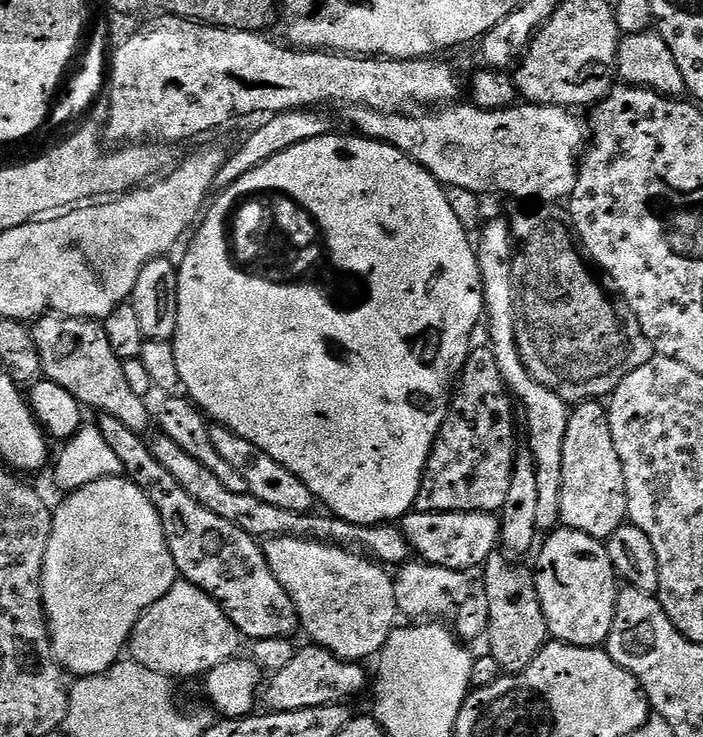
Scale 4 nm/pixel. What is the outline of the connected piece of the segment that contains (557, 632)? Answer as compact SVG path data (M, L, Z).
M563 526L557 527L545 540L548 541L538 548L540 572L538 568L535 577L549 637L583 648L607 645L618 595L618 577L607 547L590 534Z

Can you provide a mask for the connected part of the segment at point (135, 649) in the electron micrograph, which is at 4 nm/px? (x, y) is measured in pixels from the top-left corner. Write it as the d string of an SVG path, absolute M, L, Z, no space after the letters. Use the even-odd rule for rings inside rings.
M177 579L176 585L172 587L150 610L138 618L138 622L132 631L130 641L131 659L143 668L149 668L155 672L173 674L175 677L190 676L194 672L206 674L214 666L233 659L240 648L242 635L239 629L232 624L231 618L227 616L225 608L215 600L208 592L204 592L199 586L189 584L186 579Z

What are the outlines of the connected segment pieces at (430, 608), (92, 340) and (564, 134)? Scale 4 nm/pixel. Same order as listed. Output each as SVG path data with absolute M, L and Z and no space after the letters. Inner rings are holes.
M412 560L399 567L395 573L395 604L401 615L420 618L430 614L450 614L456 616L461 634L466 638L480 637L487 631L489 622L489 602L483 585L472 582L467 573L459 569L438 567L421 560Z
M45 314L31 325L30 331L36 353L40 355L43 379L69 391L85 409L93 408L96 414L118 418L118 422L130 426L130 430L135 432L145 431L144 427L148 424L145 397L130 390L130 382L126 382L124 361L114 354L114 346L110 346L110 338L106 338L103 323L79 320L73 316Z
M452 102L447 106L436 106L431 110L416 110L413 116L396 116L400 114L389 114L387 111L378 108L365 108L363 106L352 106L347 109L348 116L352 119L352 124L357 133L361 136L367 136L369 140L381 140L383 144L394 146L398 150L402 150L414 162L418 162L426 169L432 177L448 188L461 188L467 192L483 194L483 192L505 192L508 196L513 196L516 200L541 200L541 205L552 206L555 200L563 201L572 195L574 182L576 181L576 173L578 171L578 161L582 156L582 149L586 144L586 128L575 120L573 113L566 108L557 108L550 104L529 104L527 102L517 103L510 108L499 108L491 112L485 108L477 108L471 102Z

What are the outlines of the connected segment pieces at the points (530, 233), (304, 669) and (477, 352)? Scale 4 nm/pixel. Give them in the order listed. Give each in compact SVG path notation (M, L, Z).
M556 210L540 211L544 212L520 212L513 220L510 220L512 239L514 241L512 281L514 282L514 314L516 315L516 341L518 342L518 350L528 373L538 382L542 382L542 386L554 390L554 394L558 394L569 406L575 406L585 402L600 402L605 398L611 397L616 387L622 382L622 378L634 374L634 370L638 370L638 366L646 366L646 362L650 362L652 357L657 355L657 350L650 342L650 338L646 338L646 334L642 330L638 318L630 310L630 306L625 304L623 299L613 295L611 291L608 293L596 281L595 274L597 275L597 273L590 267L589 261L586 259L577 237L574 235L573 229L565 221L565 225L560 221L558 213L552 212Z
M301 647L291 663L280 666L275 673L277 709L317 708L327 704L348 702L351 701L351 696L358 695L367 686L368 676L364 673L363 663L344 660L329 648L311 647L304 649Z
M473 347L464 363L464 370L458 380L451 404L448 405L448 417L440 427L428 464L424 468L424 477L416 495L414 505L417 512L495 512L499 513L507 500L512 468L515 466L518 446L516 446L516 424L512 421L514 400L510 390L504 385L498 362L491 347Z

